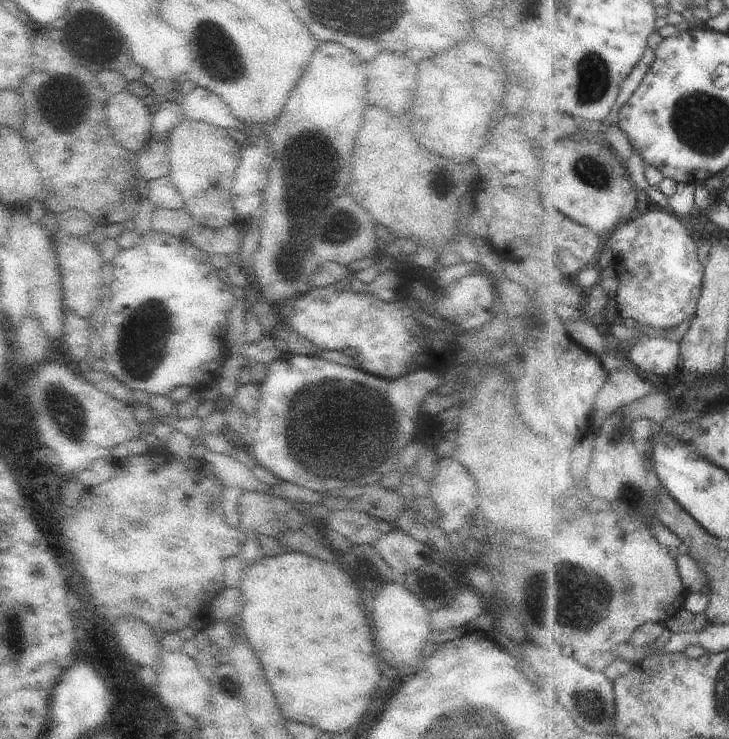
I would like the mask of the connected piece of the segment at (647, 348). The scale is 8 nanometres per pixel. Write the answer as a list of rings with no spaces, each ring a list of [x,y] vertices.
[[[664,336],[637,337],[628,362],[639,371],[665,376],[676,372],[682,362],[681,343]]]

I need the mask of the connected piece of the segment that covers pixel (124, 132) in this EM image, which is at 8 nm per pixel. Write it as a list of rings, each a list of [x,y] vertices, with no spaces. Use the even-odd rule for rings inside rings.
[[[128,89],[107,100],[106,120],[112,136],[135,153],[151,139],[154,117],[148,105]]]

